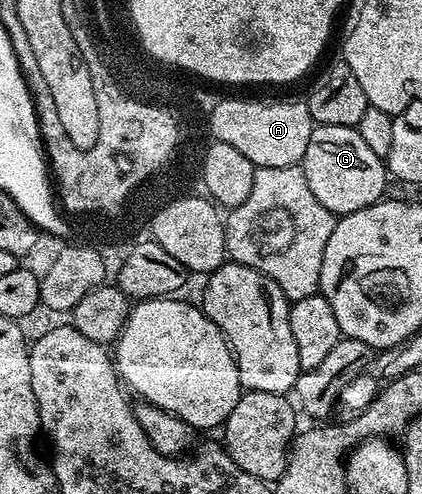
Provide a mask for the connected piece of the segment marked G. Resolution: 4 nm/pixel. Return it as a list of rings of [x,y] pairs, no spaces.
[[[314,126],[311,141],[307,141],[307,153],[301,158],[299,166],[305,172],[307,185],[311,185],[311,193],[319,197],[319,205],[337,217],[379,203],[386,194],[386,164],[363,142],[356,127]]]

